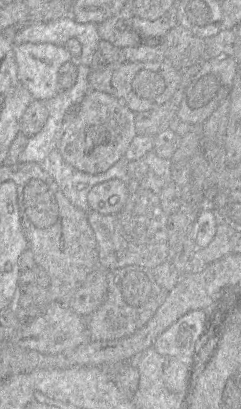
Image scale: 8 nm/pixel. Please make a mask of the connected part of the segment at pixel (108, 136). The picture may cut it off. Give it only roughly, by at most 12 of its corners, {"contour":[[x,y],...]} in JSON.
{"contour":[[89,90],[57,149],[91,175],[125,155],[135,115]]}

